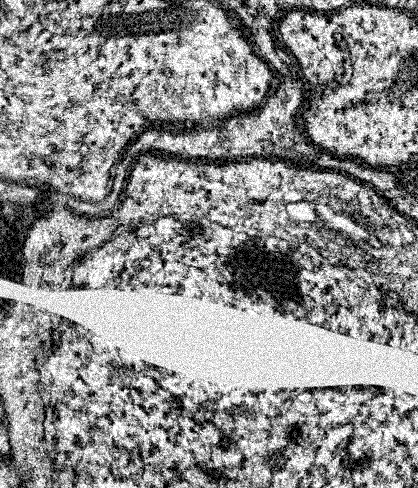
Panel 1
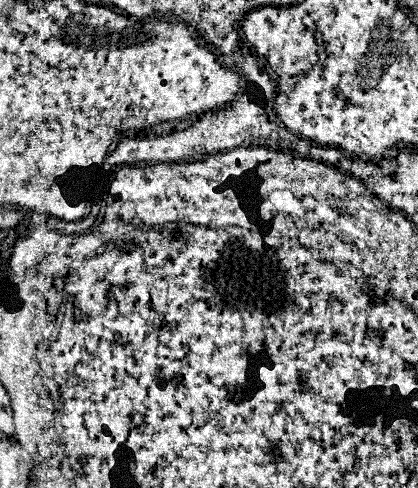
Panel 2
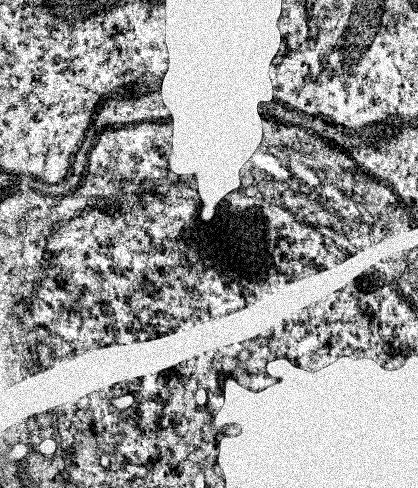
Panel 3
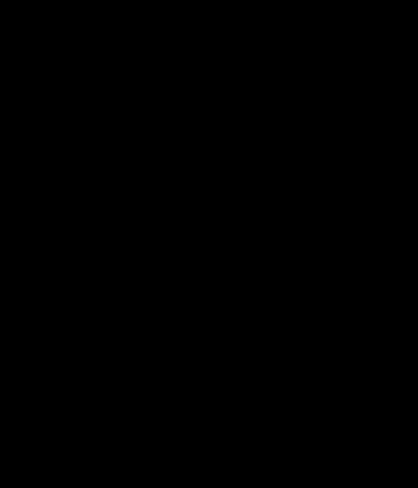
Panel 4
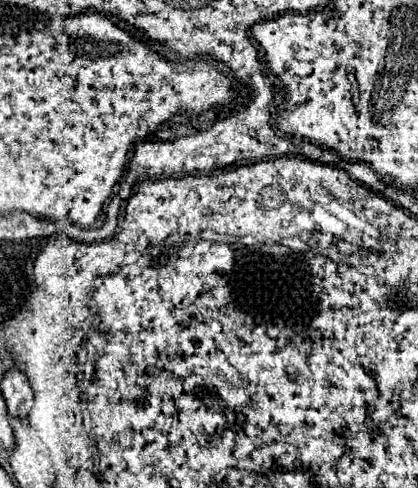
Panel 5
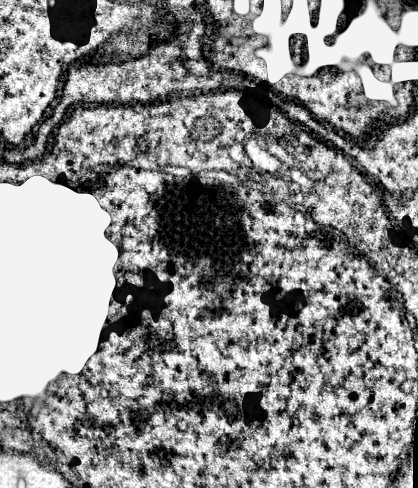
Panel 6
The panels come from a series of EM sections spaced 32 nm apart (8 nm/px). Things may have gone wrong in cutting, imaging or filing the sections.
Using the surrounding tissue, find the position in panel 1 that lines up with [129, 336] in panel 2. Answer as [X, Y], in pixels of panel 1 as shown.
[127, 369]

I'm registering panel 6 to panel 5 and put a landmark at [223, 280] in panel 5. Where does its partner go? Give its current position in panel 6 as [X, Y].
[151, 210]

